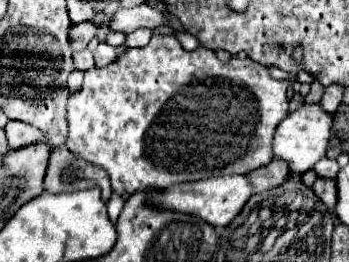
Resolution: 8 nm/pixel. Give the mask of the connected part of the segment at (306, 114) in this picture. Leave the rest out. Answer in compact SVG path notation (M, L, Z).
M317 103L301 105L297 111L287 115L275 129L275 135L273 135L275 159L281 159L287 163L289 175L303 175L305 171L313 169L313 165L321 157L325 157L325 149L331 137L331 125L333 125L333 115L325 113Z

